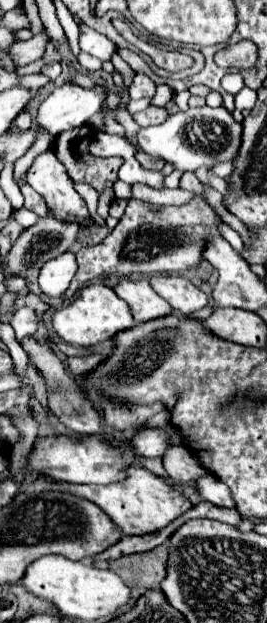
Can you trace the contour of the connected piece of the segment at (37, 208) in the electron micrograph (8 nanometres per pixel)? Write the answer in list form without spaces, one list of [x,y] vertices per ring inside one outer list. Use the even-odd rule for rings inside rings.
[[[23,185],[23,187],[21,187],[21,193],[23,193],[23,197],[25,197],[25,209],[37,213],[39,217],[49,215],[49,209],[47,209],[43,197],[39,197],[39,193],[35,193],[35,189],[31,189],[31,185]]]

